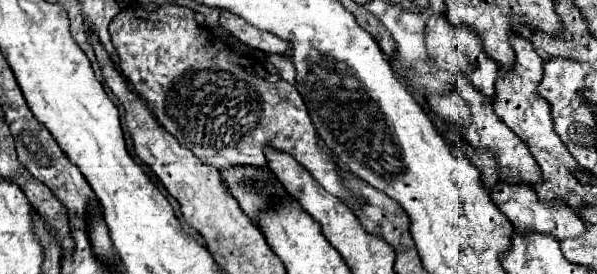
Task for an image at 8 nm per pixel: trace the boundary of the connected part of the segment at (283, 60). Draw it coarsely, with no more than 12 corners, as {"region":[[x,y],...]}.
{"region":[[269,54],[267,59],[281,78],[296,85],[295,67],[287,56]]}

